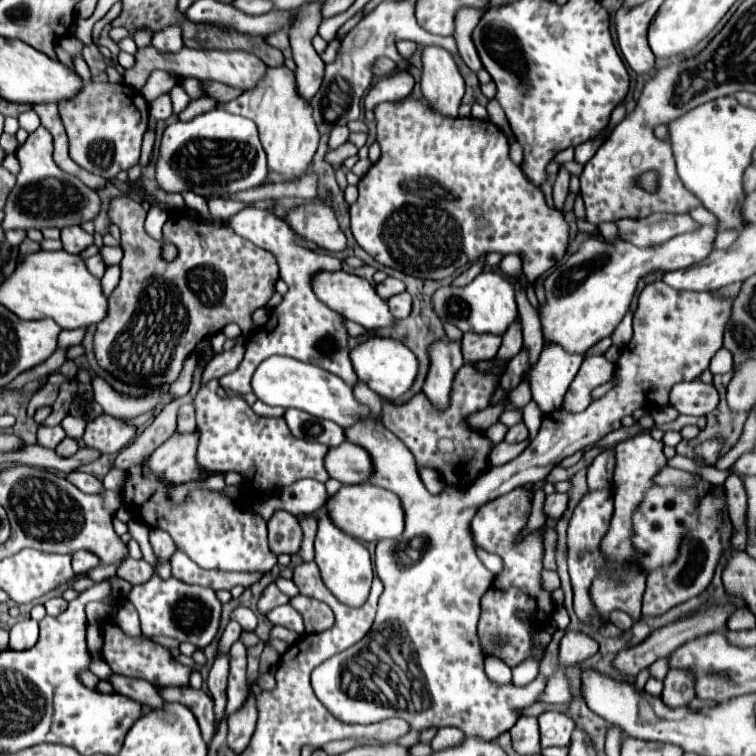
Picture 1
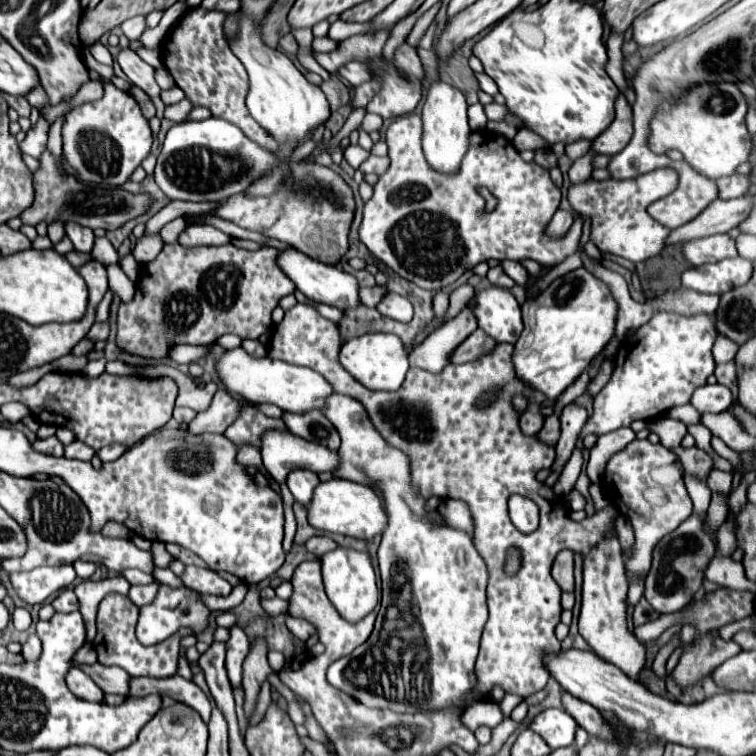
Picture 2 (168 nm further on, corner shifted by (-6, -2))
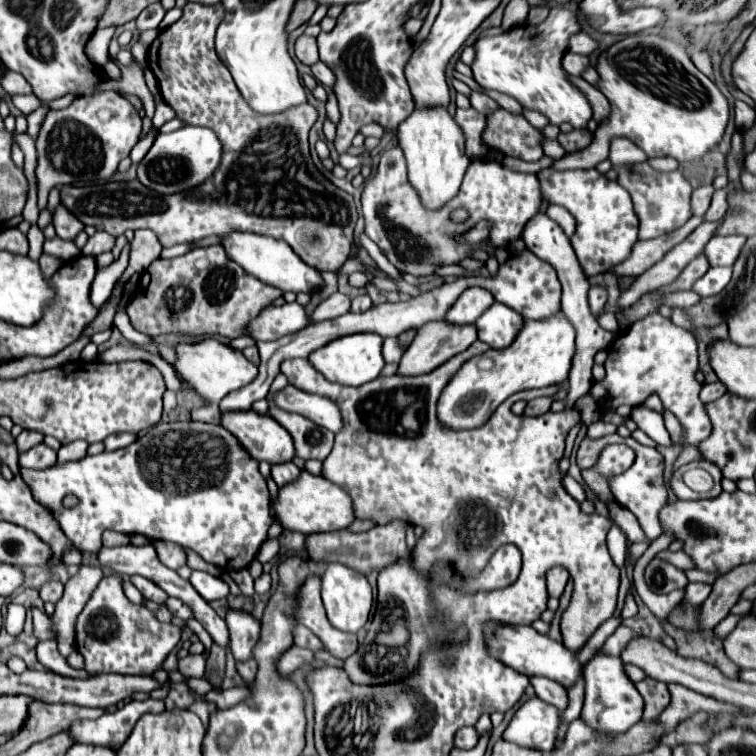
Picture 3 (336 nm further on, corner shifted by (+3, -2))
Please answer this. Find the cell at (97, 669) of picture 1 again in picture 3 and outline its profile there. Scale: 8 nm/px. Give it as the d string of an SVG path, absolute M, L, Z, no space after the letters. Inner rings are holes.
M80 566L80 572L66 582L64 596L56 604L56 610L54 610L56 632L58 632L58 650L62 652L62 656L70 656L74 650L76 616L84 608L86 600L90 598L92 590L100 582L100 578L102 578L100 568Z

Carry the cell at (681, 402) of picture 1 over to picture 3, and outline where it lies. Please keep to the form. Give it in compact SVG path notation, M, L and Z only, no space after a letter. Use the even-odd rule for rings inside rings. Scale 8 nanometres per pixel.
M714 382L714 384L704 384L702 390L700 390L700 400L704 404L710 404L710 402L716 402L720 396L724 396L726 392L726 386L722 382Z

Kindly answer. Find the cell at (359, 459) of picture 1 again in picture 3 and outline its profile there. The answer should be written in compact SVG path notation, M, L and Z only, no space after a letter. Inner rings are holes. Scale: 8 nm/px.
M226 412L222 414L222 426L232 432L244 450L258 462L282 464L296 456L294 440L290 434L268 414Z

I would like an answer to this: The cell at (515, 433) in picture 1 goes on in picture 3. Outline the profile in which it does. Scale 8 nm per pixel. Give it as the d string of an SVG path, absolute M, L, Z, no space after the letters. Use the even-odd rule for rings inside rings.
M534 398L526 404L524 414L526 416L540 416L540 414L550 410L550 404L552 404L552 398Z

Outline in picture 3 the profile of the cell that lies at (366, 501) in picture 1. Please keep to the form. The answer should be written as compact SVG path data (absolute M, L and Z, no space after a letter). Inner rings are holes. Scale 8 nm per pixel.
M302 472L296 482L280 488L278 500L274 504L274 516L286 530L298 530L302 534L344 530L356 520L354 504L352 498L348 498L348 492L338 484L324 480L324 476L314 476L310 472Z

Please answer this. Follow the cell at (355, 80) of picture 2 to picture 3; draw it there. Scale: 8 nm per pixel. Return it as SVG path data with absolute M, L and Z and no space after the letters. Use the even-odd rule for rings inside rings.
M316 62L314 66L312 66L312 74L314 74L314 78L318 80L318 82L322 82L324 86L334 86L334 72L324 64L324 62Z

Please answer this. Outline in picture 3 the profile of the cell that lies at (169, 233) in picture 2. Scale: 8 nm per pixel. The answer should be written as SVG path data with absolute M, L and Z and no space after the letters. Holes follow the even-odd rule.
M136 230L132 240L132 252L130 252L130 264L116 282L118 286L124 286L134 272L144 272L152 260L156 260L162 252L160 240L156 240L156 234L152 230Z

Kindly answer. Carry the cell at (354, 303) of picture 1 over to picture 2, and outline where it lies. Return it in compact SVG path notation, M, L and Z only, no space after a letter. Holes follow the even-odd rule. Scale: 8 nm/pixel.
M295 248L283 250L277 256L277 266L295 284L295 288L299 288L299 292L303 292L307 298L311 298L315 302L323 302L323 304L335 306L339 310L355 308L359 304L359 286L357 286L357 280L351 274L339 270L337 266L329 266L329 264L323 264L319 260L311 260L309 256L305 256L303 252L299 252Z

